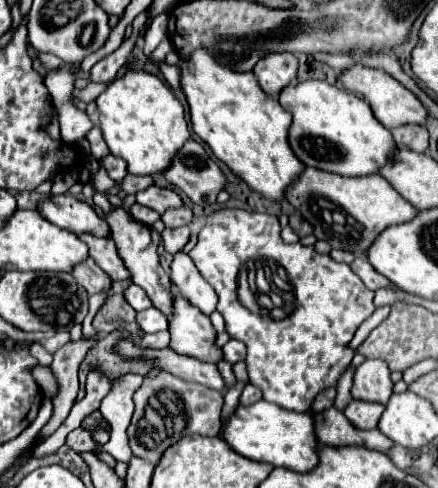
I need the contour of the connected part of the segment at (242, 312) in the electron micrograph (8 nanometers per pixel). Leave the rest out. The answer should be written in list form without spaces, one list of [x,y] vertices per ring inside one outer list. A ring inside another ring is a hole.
[[[221,209],[211,213],[189,255],[219,297],[217,311],[225,319],[225,331],[247,345],[245,361],[249,383],[263,391],[265,401],[281,405],[287,411],[305,413],[323,389],[337,385],[353,359],[349,341],[357,327],[375,311],[373,291],[363,285],[347,263],[337,263],[329,255],[321,255],[313,247],[301,243],[283,243],[281,225],[275,215],[241,209]],[[239,281],[255,283],[255,307],[247,307],[239,301]]]

